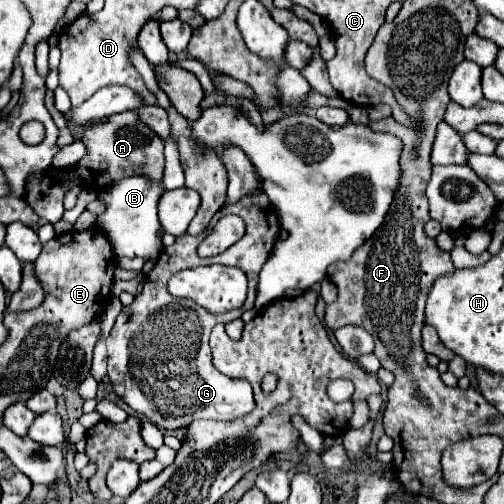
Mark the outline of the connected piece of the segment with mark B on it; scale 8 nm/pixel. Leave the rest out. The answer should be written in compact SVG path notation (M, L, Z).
M132 175L120 179L120 183L112 185L108 191L100 191L98 199L104 201L106 209L96 219L96 227L108 235L116 257L142 257L146 261L156 261L162 251L162 227L156 215L156 205L160 195L164 193L162 181L152 181L144 175Z

